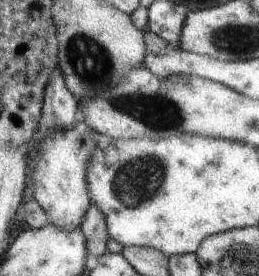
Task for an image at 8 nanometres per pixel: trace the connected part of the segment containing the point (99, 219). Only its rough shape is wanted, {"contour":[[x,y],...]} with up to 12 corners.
{"contour":[[92,203],[79,227],[88,254],[106,254],[109,233],[105,215]]}

